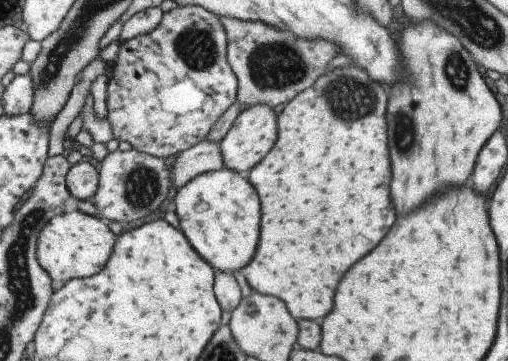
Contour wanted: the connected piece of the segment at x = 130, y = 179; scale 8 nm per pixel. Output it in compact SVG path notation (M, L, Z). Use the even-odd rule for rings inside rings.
M130 149L108 152L98 165L98 184L90 202L95 206L96 216L104 221L135 222L153 214L161 202L167 198L169 188L173 188L162 158L155 158L144 152Z

